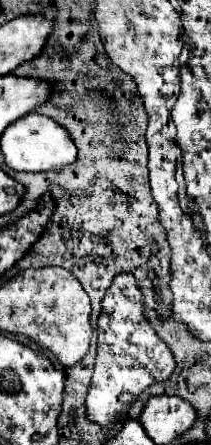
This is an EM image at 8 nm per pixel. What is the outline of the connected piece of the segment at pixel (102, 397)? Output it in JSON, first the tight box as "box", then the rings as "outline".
{"box":[87,273,175,427],"outline":[[[131,273],[115,277],[107,297],[103,299],[103,309],[99,315],[99,347],[95,373],[87,393],[87,417],[101,425],[109,427],[119,421],[119,413],[125,411],[125,403],[119,401],[119,395],[125,391],[133,397],[139,397],[143,389],[153,383],[167,381],[175,371],[175,357],[167,343],[155,333],[145,317],[143,291],[137,285],[137,279]]]}

